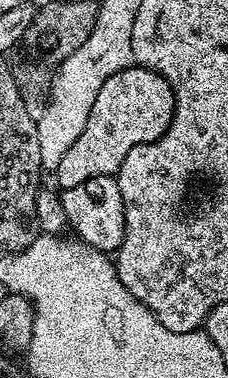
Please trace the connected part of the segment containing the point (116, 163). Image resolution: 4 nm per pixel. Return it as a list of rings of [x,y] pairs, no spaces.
[[[136,64],[129,66],[123,72],[115,72],[115,76],[110,76],[107,84],[99,88],[99,96],[95,96],[95,104],[91,104],[91,116],[87,116],[87,125],[83,127],[79,140],[75,140],[75,144],[71,144],[67,152],[63,152],[63,160],[59,160],[59,168],[55,172],[58,182],[56,185],[61,190],[66,190],[75,188],[75,184],[83,184],[83,180],[91,180],[91,176],[116,175],[123,160],[127,160],[127,152],[131,152],[131,148],[159,140],[159,136],[167,132],[173,119],[174,108],[173,89],[161,74]]]

